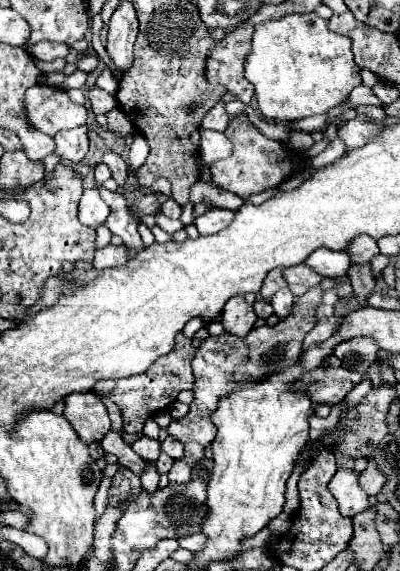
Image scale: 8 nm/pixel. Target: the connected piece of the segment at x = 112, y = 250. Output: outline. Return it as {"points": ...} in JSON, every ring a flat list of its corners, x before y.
{"points":[[105,246,101,250,95,252,93,258,93,268,111,268,111,266,119,266,125,264,127,258,127,250,125,246]]}

